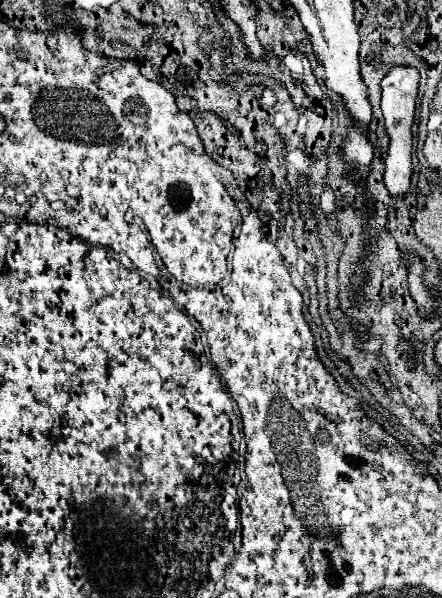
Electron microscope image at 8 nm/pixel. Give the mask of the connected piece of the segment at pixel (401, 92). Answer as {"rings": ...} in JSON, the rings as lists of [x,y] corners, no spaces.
{"rings":[[[398,67],[390,69],[390,73],[382,81],[382,113],[386,121],[386,131],[390,135],[390,149],[386,157],[386,171],[384,183],[392,197],[402,197],[410,191],[410,177],[412,177],[412,123],[414,123],[414,107],[416,107],[416,93],[418,93],[418,71],[412,67]]]}

